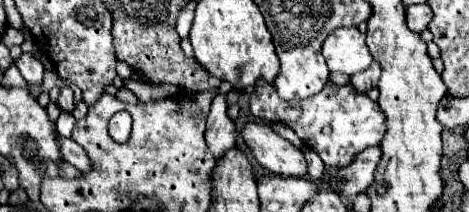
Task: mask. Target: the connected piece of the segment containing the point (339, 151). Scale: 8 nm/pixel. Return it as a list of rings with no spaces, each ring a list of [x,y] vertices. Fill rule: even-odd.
[[[257,80],[255,92],[249,100],[249,110],[259,120],[281,122],[295,130],[295,134],[315,150],[325,164],[351,164],[355,152],[377,146],[383,138],[383,110],[367,94],[359,94],[351,84],[337,86],[327,82],[325,88],[311,98],[281,100],[273,84]]]

